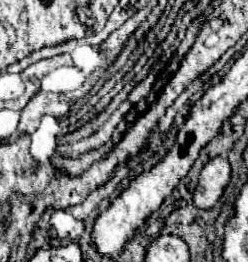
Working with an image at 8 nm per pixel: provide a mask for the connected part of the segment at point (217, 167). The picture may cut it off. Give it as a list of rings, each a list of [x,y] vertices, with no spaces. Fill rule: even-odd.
[[[222,157],[212,159],[200,173],[194,191],[194,205],[198,209],[212,209],[222,197],[228,183],[230,183],[230,163],[224,161]]]

